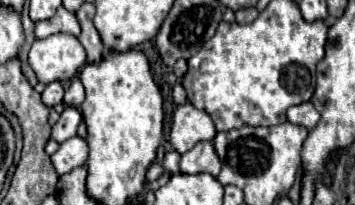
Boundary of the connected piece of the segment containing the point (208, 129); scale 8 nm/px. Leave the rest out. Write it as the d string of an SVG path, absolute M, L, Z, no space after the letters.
M190 102L174 110L170 142L176 152L184 154L194 144L202 140L212 140L214 134L216 134L214 122L212 118L208 118L208 114L204 114L204 110L196 110Z

